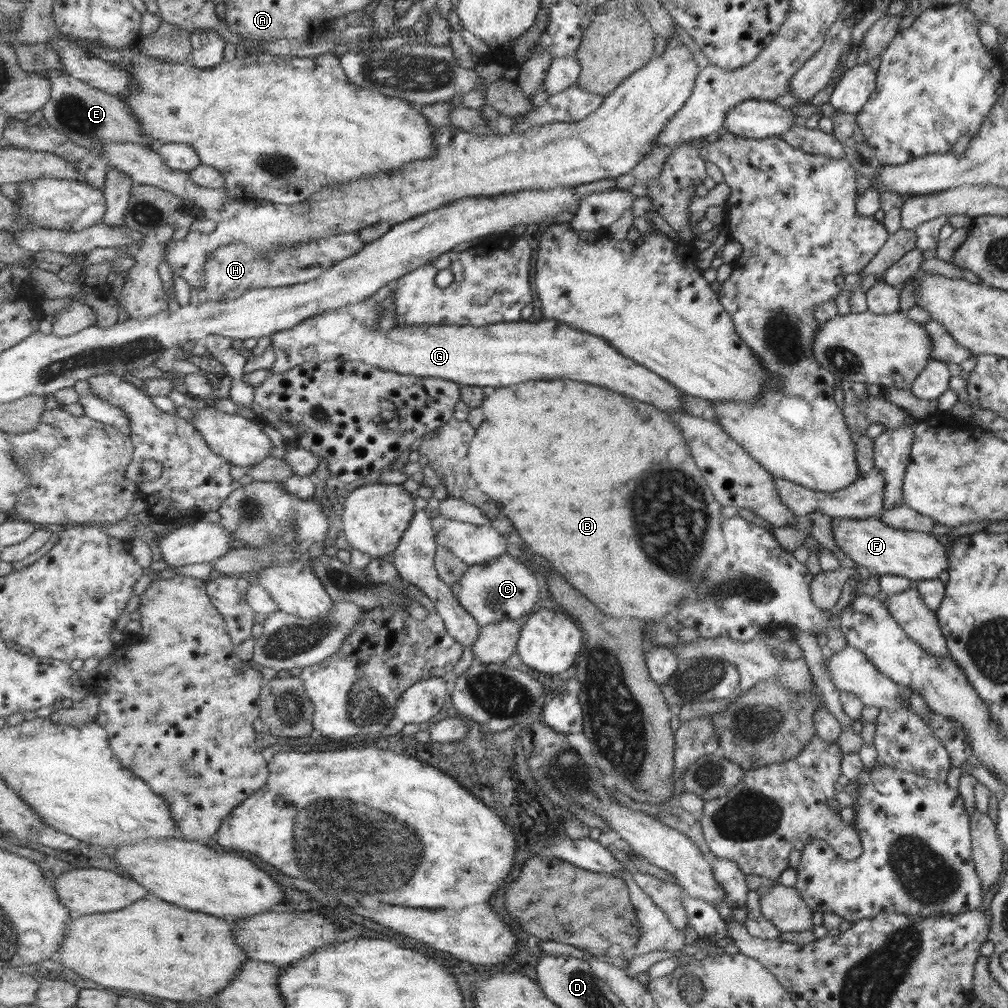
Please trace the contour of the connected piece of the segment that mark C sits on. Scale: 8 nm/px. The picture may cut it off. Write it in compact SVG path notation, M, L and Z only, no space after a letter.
M508 553L485 564L466 567L465 574L451 587L459 602L477 619L480 627L514 618L524 621L541 605L541 588L535 574Z

